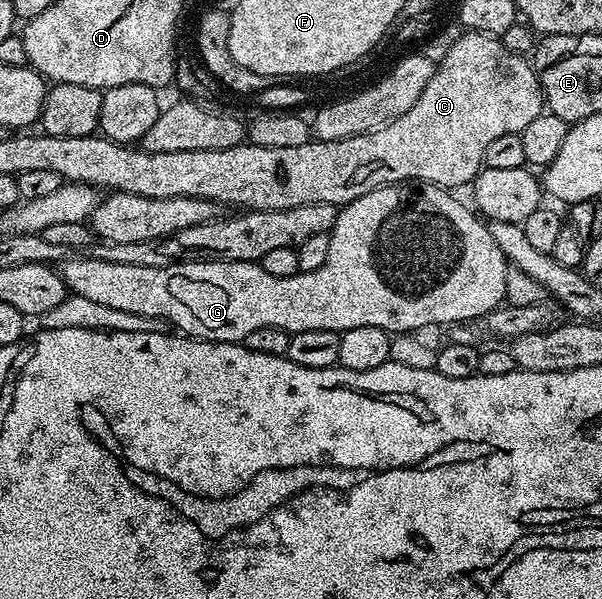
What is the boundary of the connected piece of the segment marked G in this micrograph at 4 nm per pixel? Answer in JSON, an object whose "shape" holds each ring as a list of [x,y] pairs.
{"shape":[[[403,180],[400,184],[384,184],[381,188],[371,188],[366,194],[354,198],[337,211],[336,221],[330,233],[330,254],[318,270],[296,272],[286,278],[274,278],[274,274],[266,274],[259,262],[214,262],[213,260],[185,260],[170,266],[155,268],[154,266],[126,266],[124,262],[106,262],[99,260],[95,254],[76,254],[73,260],[63,261],[62,275],[64,287],[71,295],[87,298],[99,305],[110,306],[111,309],[122,310],[130,315],[160,319],[172,324],[177,333],[198,340],[217,340],[223,344],[239,344],[246,334],[263,328],[280,328],[289,334],[302,330],[330,330],[342,333],[354,330],[354,326],[382,326],[382,330],[393,334],[412,334],[416,328],[428,328],[431,324],[451,326],[461,322],[471,322],[501,307],[506,300],[506,278],[510,271],[508,259],[498,250],[498,242],[492,240],[488,224],[471,207],[459,204],[453,193],[437,184],[425,184],[419,180]]]}

